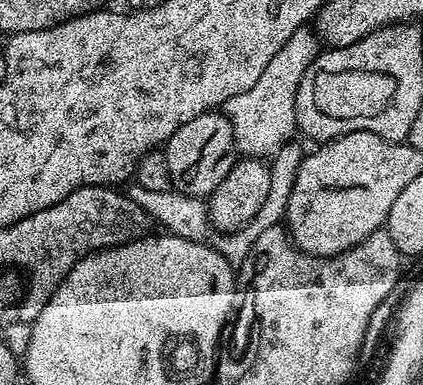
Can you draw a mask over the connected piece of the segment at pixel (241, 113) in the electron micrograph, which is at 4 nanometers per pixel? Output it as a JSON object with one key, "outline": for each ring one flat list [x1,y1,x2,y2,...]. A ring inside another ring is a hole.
{"outline":[[313,28,298,29,296,35,292,35,292,39,288,43,284,43,284,47,280,47,280,51,276,51,276,55,272,55,272,63,268,63,268,67,264,67,264,75,260,75,260,79,256,79,255,85,248,91,244,91,244,95,226,102,224,112,226,118,232,123,234,142,243,158,269,158,269,153,276,152,290,136,295,136,294,104,296,103,296,91,300,87,300,79,304,79,304,71,308,71,308,67,317,59,319,52,320,38]]}

